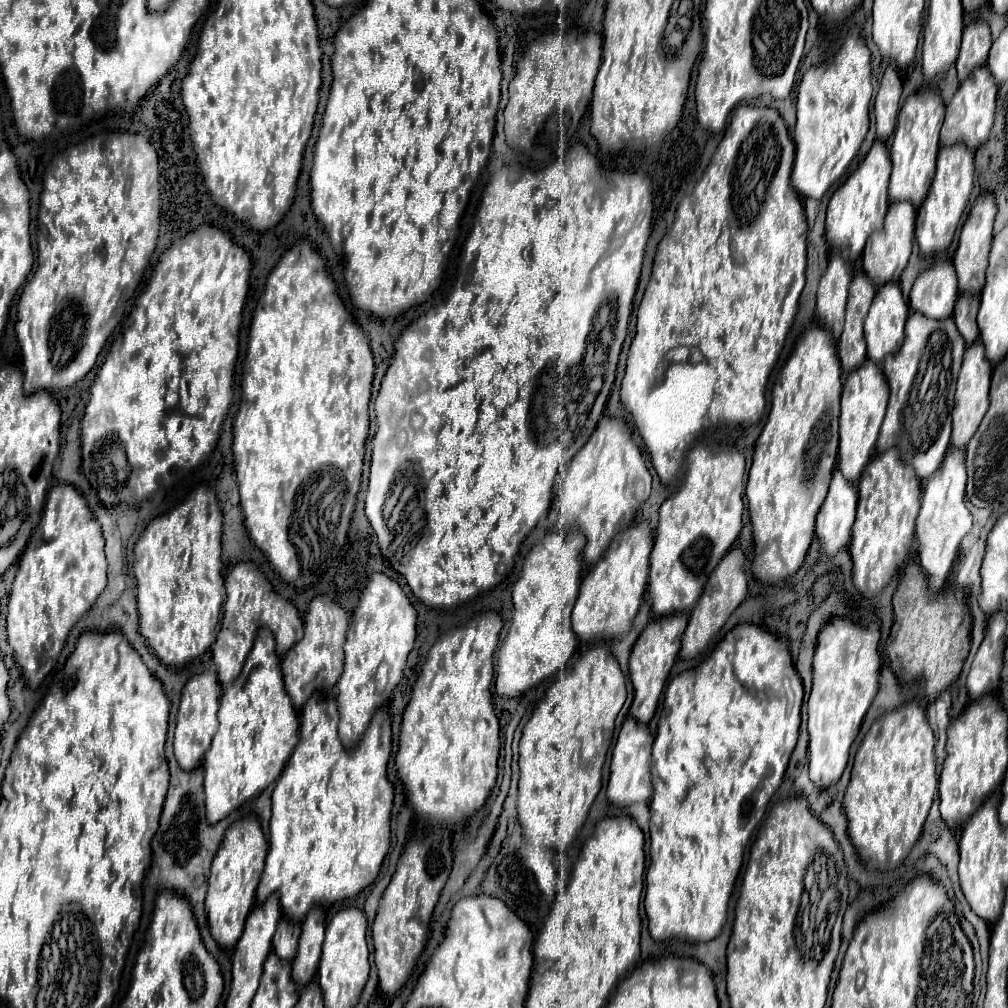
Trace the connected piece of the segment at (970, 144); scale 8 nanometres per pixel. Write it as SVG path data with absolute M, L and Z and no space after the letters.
M986 66L976 68L972 72L972 76L960 84L952 102L946 106L946 120L944 120L942 134L940 134L942 146L952 146L952 144L960 142L960 144L966 144L966 148L970 148L974 152L980 144L984 144L988 140L992 124L994 124L996 94L998 94L998 86L996 86L994 78L990 76L990 70Z

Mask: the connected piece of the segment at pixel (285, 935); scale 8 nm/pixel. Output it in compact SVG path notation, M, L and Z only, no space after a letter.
M280 920L276 934L274 934L274 952L282 960L292 960L294 952L298 948L298 936L300 936L300 926L290 922L290 920Z

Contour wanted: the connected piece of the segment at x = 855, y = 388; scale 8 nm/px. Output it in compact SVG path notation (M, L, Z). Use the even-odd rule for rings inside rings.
M866 360L858 370L854 370L844 384L842 392L842 416L840 416L840 448L838 448L838 470L850 482L858 482L862 470L874 454L874 444L886 414L888 404L888 384L882 368Z

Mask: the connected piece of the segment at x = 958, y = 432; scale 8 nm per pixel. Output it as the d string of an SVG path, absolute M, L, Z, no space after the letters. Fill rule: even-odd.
M976 340L966 348L962 370L956 382L956 396L954 396L954 410L952 410L952 446L958 450L966 450L966 444L978 430L978 424L982 422L986 410L988 410L988 388L990 388L990 378L992 378L992 364L984 356L982 342Z

